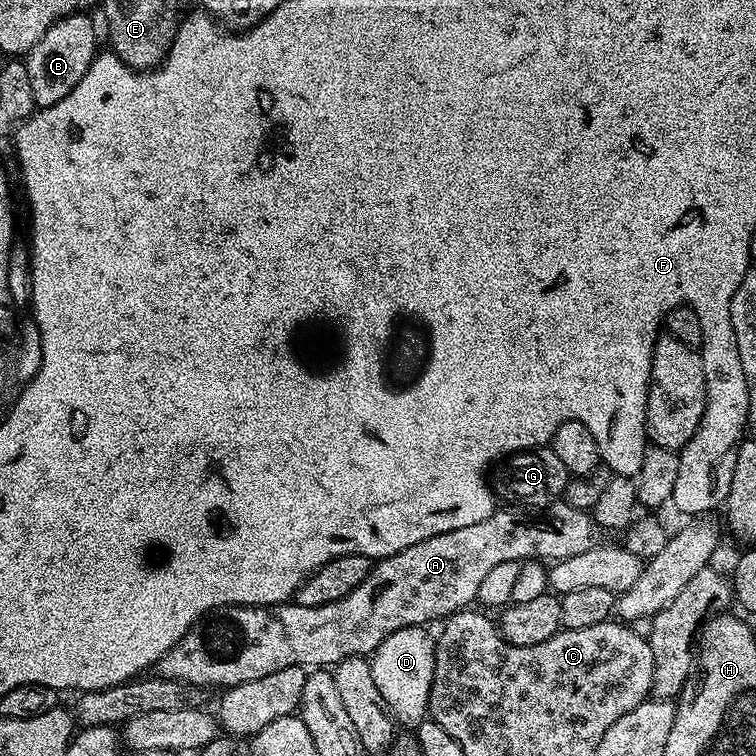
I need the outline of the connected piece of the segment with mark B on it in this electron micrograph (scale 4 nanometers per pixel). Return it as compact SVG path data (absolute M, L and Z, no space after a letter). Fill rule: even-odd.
M73 14L54 21L38 38L38 42L26 53L32 103L37 109L49 108L60 102L90 68L90 62L98 55L96 28L88 14Z

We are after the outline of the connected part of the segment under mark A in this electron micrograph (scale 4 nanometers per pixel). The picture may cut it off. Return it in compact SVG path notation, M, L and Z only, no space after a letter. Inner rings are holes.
M563 502L557 503L555 508L556 516L550 517L549 520L535 520L532 517L535 515L525 514L520 510L493 510L482 522L474 522L474 526L462 526L458 530L446 530L446 534L434 534L434 538L426 538L396 556L377 559L372 565L372 573L366 578L366 582L362 582L362 586L350 590L350 594L346 594L346 598L338 598L338 602L326 602L326 606L302 606L295 602L263 606L233 604L213 611L197 622L161 658L158 665L159 675L205 690L227 690L242 682L254 682L254 678L266 678L266 674L275 674L277 670L286 670L286 666L324 670L350 656L367 657L396 630L402 630L403 627L428 626L431 625L431 620L440 622L458 611L467 609L471 605L468 603L476 600L478 586L482 586L486 573L502 562L555 562L596 547L598 525L585 509L575 508Z

